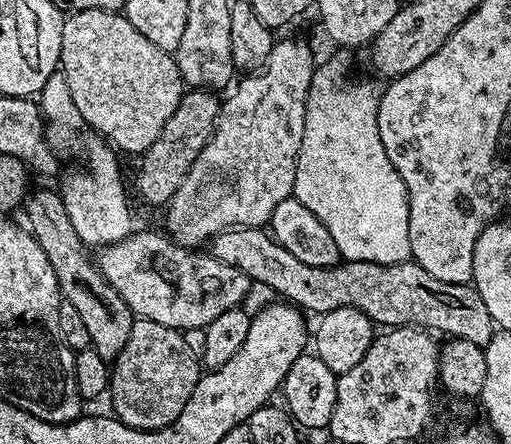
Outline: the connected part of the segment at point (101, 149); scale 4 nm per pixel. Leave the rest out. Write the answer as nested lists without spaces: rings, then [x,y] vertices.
[[[55,72],[47,79],[39,94],[39,104],[46,124],[45,137],[53,152],[58,158],[70,157],[85,164],[85,169],[71,174],[65,186],[59,189],[75,235],[79,235],[87,247],[114,245],[130,237],[135,232],[135,225],[129,210],[129,197],[125,194],[125,181],[121,178],[121,165],[117,162],[118,154],[114,146],[85,124],[83,115],[79,115],[79,107],[75,107],[75,99],[71,99],[71,87],[67,87],[64,73]]]

